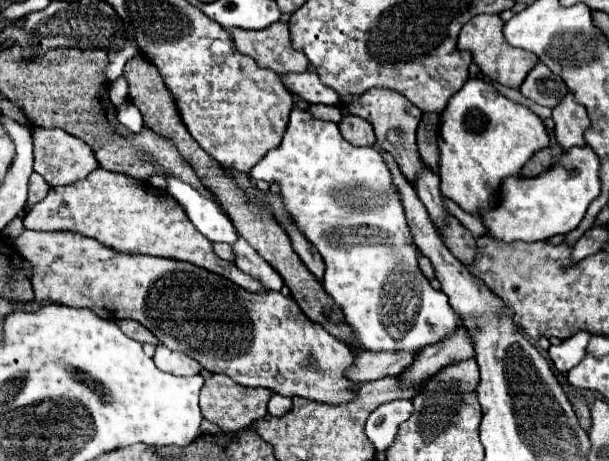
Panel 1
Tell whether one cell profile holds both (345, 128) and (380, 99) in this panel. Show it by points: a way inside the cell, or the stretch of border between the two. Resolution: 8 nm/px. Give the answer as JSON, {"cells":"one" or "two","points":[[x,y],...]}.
{"cells":"two","points":[[346,109],[348,112],[364,118],[364,120],[372,124],[376,137],[376,146]]}

